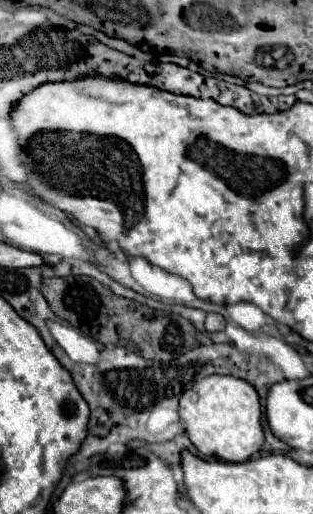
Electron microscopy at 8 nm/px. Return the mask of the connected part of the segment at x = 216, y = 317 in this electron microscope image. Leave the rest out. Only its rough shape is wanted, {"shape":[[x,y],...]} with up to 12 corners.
{"shape":[[209,313],[205,319],[207,331],[223,331],[225,317]]}

